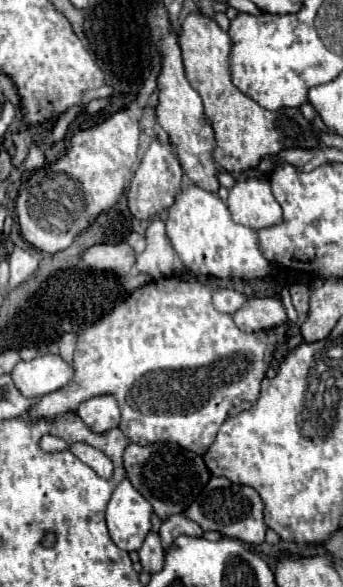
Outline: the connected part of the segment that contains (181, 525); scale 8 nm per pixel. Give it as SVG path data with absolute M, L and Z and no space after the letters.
M171 515L169 519L163 521L159 535L161 535L163 547L169 549L169 545L173 545L173 541L175 541L179 535L201 537L201 535L203 535L203 529L201 529L195 521L187 519L185 515Z

